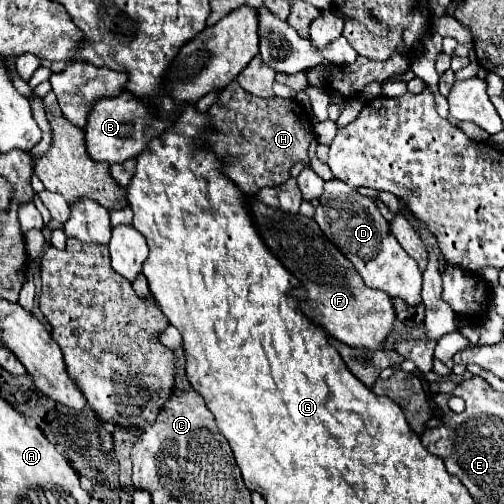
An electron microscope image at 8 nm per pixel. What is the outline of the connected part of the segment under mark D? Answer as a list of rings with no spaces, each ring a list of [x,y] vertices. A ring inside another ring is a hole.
[[[331,179],[323,187],[323,195],[319,197],[313,219],[317,221],[325,237],[333,245],[337,245],[337,249],[353,263],[367,287],[381,289],[391,299],[399,297],[413,307],[421,303],[421,271],[415,259],[411,259],[403,251],[395,235],[391,233],[389,223],[383,219],[371,197],[363,197],[357,189],[339,179]]]

